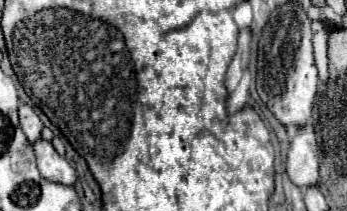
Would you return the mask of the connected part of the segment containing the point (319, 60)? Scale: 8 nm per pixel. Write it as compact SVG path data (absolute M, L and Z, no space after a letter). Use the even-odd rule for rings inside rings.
M322 29L318 33L314 33L314 59L316 59L316 67L318 67L318 75L320 81L326 83L328 79L328 57L326 57L326 39L328 39L328 31Z

